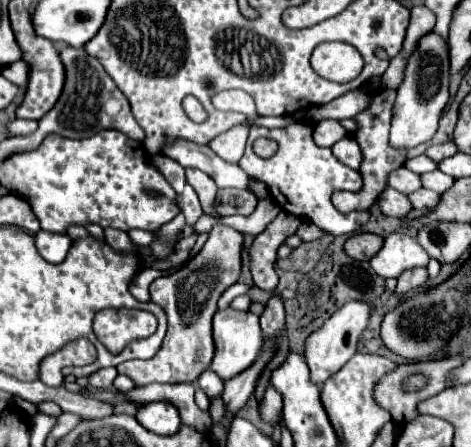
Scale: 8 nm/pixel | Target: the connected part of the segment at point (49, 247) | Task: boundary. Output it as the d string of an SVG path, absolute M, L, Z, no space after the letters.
M40 230L36 234L36 248L50 264L60 264L68 254L70 244L72 240L66 234L56 234L46 230Z

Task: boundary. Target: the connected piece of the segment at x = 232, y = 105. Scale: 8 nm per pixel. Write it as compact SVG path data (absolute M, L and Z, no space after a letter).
M226 90L214 96L214 106L218 110L238 110L248 114L248 120L256 118L256 108L254 108L254 98L244 92L244 90Z

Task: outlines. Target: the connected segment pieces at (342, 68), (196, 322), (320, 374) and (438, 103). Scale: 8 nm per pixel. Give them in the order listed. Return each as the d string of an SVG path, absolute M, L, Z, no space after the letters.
M324 42L314 48L312 68L332 82L350 82L362 72L360 52L346 42Z
M214 226L204 248L190 258L174 274L156 278L150 286L152 302L168 312L168 332L158 354L150 360L128 360L118 366L120 374L130 376L136 386L162 382L180 384L196 382L198 376L210 366L214 356L212 342L212 314L216 312L216 302L226 288L238 282L242 270L242 248L244 234L228 226Z
M348 302L332 318L328 318L320 330L316 330L306 340L306 364L310 368L310 378L316 386L322 386L332 374L336 374L336 370L344 366L344 362L348 362L348 358L352 358L352 354L356 352L356 342L366 326L368 326L368 304Z
M430 32L418 42L416 52L410 56L406 66L406 78L398 88L398 98L392 108L392 128L390 128L392 148L408 150L432 140L432 134L436 134L438 130L440 114L448 102L448 76L450 76L448 46L446 42L440 42L440 38L436 38L434 32Z

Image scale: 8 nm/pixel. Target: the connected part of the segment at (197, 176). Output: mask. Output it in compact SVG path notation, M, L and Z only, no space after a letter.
M186 168L186 182L198 192L204 214L219 217L214 210L214 200L218 191L216 182L208 174L194 168Z

